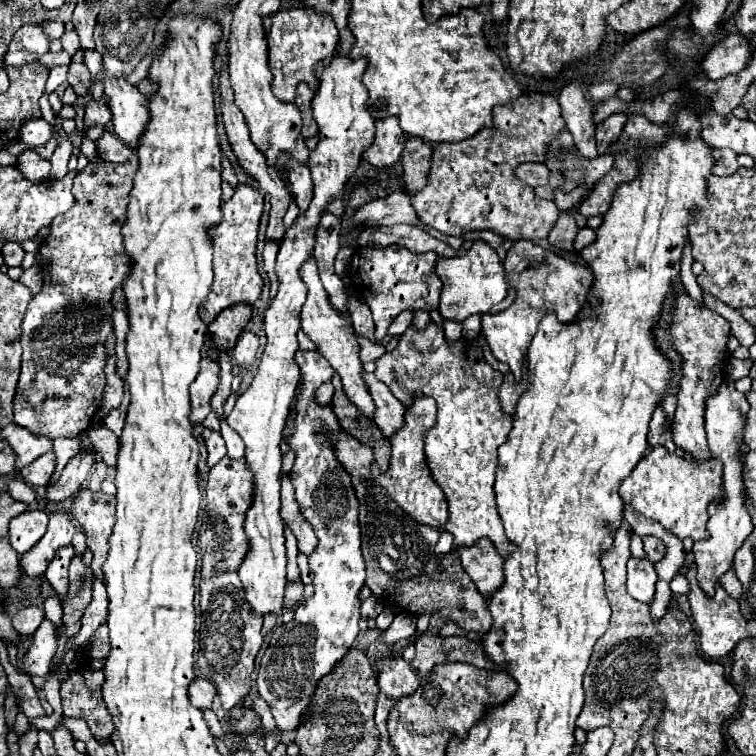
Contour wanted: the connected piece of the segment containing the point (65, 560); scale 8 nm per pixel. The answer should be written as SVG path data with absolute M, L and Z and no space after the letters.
M67 546L67 548L61 548L59 550L59 556L55 556L55 560L49 564L47 568L47 582L51 584L51 588L57 592L59 600L61 600L61 608L65 604L65 598L67 598L67 590L69 590L69 562L73 558L73 548Z

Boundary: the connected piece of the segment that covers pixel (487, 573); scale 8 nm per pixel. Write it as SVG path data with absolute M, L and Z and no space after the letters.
M479 540L471 548L461 548L459 558L463 570L471 576L477 590L489 598L503 584L503 558L495 552L495 546L489 540Z

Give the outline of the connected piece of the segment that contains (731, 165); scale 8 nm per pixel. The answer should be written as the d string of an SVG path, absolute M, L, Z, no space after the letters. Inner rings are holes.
M721 150L721 158L713 164L711 174L715 174L715 176L731 176L731 174L737 172L737 168L739 168L737 154L731 152L731 150Z

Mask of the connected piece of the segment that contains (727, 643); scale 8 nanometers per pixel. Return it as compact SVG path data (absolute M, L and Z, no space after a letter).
M687 554L687 580L691 584L691 592L689 592L689 604L691 604L691 612L693 612L693 620L699 628L699 644L701 644L701 650L707 658L715 660L715 658L723 658L727 656L739 640L743 638L749 638L749 632L747 632L747 620L743 618L743 614L739 612L739 604L735 598L729 598L725 594L723 600L719 598L711 598L707 600L707 596L703 596L703 592L699 592L699 586L695 584L695 566L693 566L693 554Z

